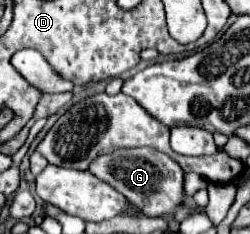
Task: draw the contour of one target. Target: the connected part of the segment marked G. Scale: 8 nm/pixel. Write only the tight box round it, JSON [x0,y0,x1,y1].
[90,148,186,218]

